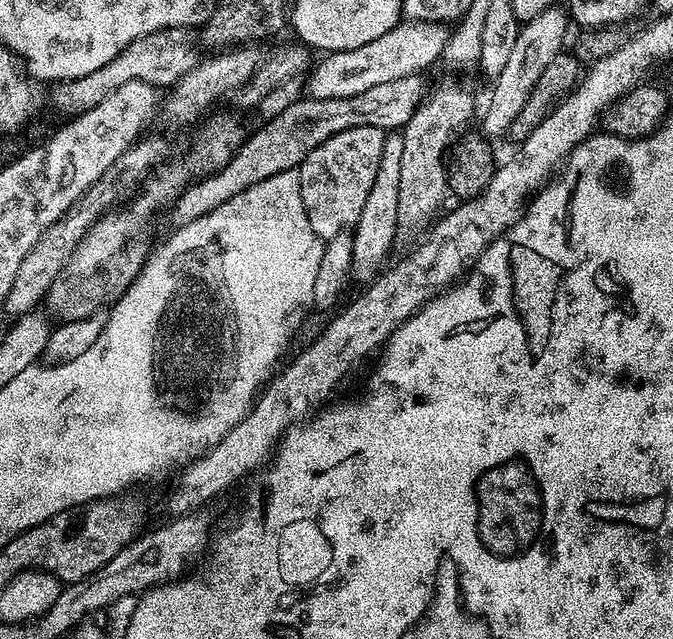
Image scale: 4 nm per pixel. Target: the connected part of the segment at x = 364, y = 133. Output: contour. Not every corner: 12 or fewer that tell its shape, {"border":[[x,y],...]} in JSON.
{"border":[[382,128],[326,138],[298,169],[317,241],[356,227]]}

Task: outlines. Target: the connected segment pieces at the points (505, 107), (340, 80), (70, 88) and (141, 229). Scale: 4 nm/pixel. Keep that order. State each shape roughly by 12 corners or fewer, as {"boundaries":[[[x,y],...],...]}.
{"boundaries":[[[560,6],[521,23],[480,129],[503,137],[565,47]],[[408,20],[327,53],[307,75],[313,100],[350,98],[423,73],[449,29]],[[163,28],[114,62],[57,83],[71,118],[135,80],[171,88],[198,63],[193,33]],[[201,126],[127,203],[100,217],[47,292],[47,315],[115,304],[150,255],[148,223],[193,178],[230,163],[246,131]]]}

